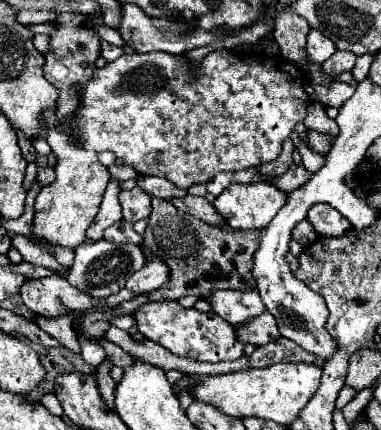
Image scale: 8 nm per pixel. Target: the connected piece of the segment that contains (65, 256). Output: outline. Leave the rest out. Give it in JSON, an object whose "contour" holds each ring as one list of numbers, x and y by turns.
{"contour":[[56,245,56,247,48,247,48,251,50,251,50,255,54,255,54,259,56,259,62,267,70,267,72,261,74,261,74,251,68,249,68,247]]}

